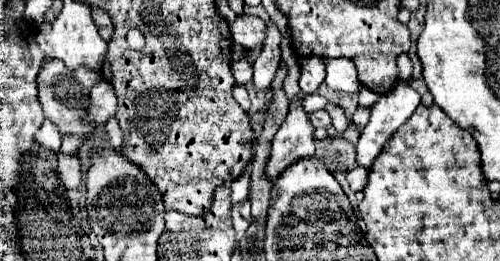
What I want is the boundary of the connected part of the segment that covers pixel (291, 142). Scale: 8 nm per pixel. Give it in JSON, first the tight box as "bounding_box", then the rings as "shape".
{"bounding_box":[266,36,316,180],"shape":[[[282,36],[282,60],[288,64],[288,76],[284,80],[284,92],[290,100],[290,108],[288,108],[288,116],[284,120],[284,124],[280,126],[280,130],[276,132],[274,140],[272,140],[272,152],[270,152],[270,160],[268,160],[268,166],[266,166],[266,174],[270,180],[276,180],[276,176],[286,168],[290,166],[292,162],[300,160],[300,158],[306,158],[306,156],[314,156],[314,150],[316,150],[316,140],[314,140],[314,126],[310,122],[310,114],[302,108],[302,90],[298,86],[298,76],[300,76],[300,70],[298,70],[298,60],[294,58],[292,54],[292,42],[290,42],[290,36]]]}

